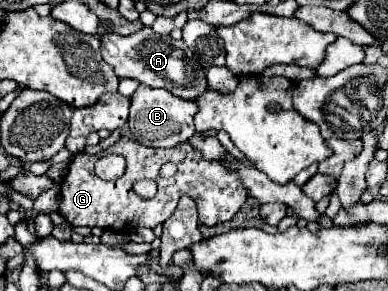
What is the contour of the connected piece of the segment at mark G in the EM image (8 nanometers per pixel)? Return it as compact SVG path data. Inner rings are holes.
M121 137L115 145L105 149L105 155L115 153L127 159L125 173L115 181L99 179L93 171L93 163L101 157L77 153L69 163L69 173L61 183L61 203L59 215L67 219L73 227L109 227L115 231L133 231L137 227L157 227L175 211L175 205L181 195L189 195L197 201L197 211L201 219L207 219L207 225L229 221L245 203L247 191L243 183L231 171L225 171L217 161L205 161L189 143L179 143L171 149L151 149L127 137ZM163 163L175 163L177 173L169 179L159 177ZM139 179L153 179L157 183L157 193L153 199L141 199L133 191L133 183Z

